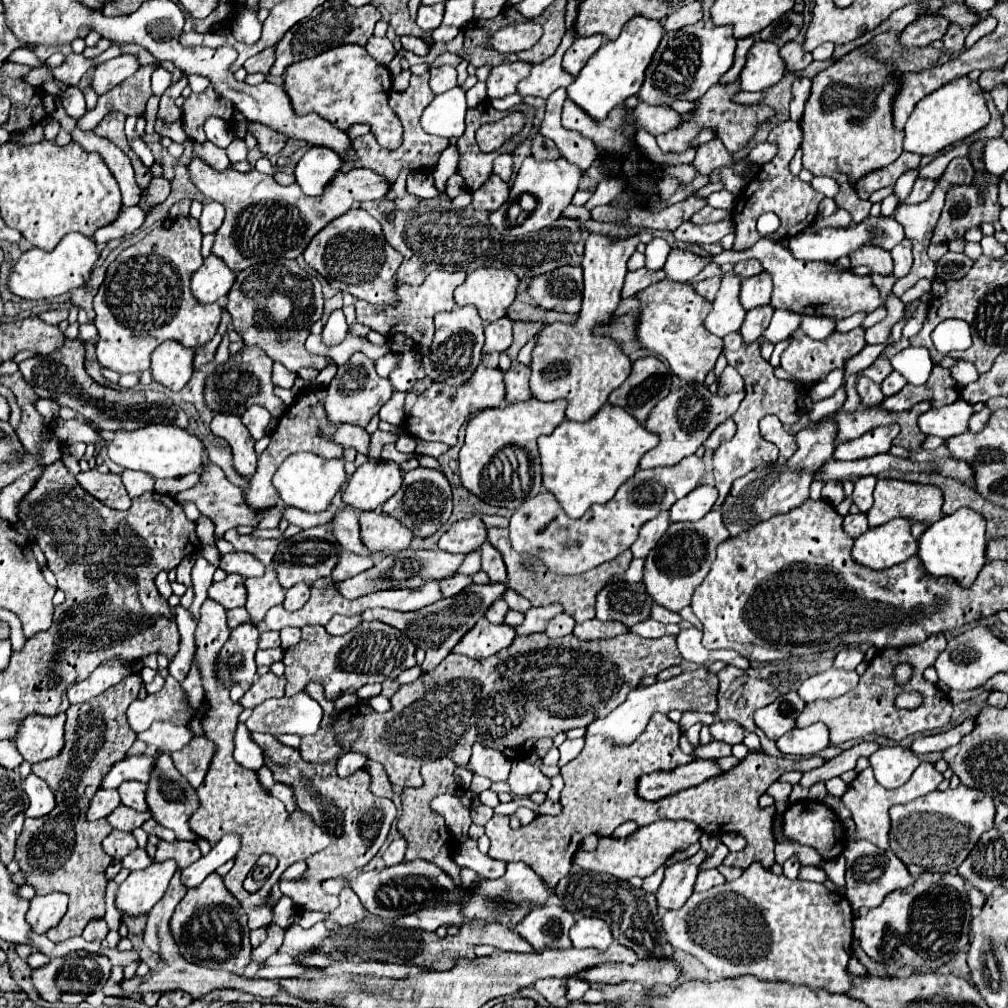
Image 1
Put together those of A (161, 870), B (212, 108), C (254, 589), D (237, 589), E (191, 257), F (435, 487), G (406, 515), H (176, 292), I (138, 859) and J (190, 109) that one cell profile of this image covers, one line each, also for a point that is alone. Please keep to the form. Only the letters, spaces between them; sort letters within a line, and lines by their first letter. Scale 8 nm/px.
A
B J
C
D
E H
F G
I

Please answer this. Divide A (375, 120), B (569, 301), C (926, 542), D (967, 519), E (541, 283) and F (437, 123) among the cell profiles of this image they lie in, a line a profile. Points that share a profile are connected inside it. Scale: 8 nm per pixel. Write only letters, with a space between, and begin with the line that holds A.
A
B E
C D
F

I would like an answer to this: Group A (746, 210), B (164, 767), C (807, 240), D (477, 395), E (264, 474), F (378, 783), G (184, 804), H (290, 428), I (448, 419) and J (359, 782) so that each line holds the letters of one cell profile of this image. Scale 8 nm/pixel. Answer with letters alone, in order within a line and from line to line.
A
B G
C
D I
E H
F
J

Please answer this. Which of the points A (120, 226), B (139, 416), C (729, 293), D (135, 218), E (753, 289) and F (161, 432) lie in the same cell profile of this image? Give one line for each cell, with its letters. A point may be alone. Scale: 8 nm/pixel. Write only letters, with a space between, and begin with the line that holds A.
A D
B
C
E
F

